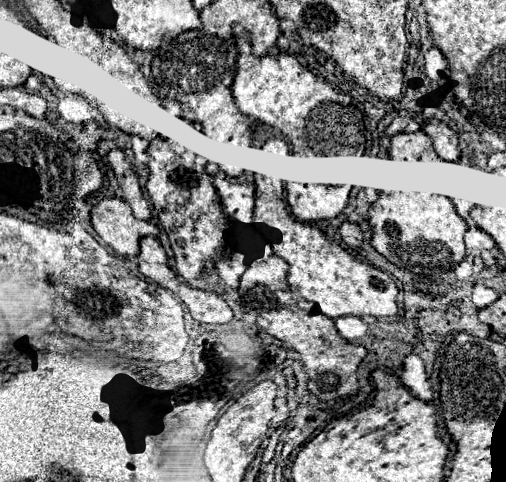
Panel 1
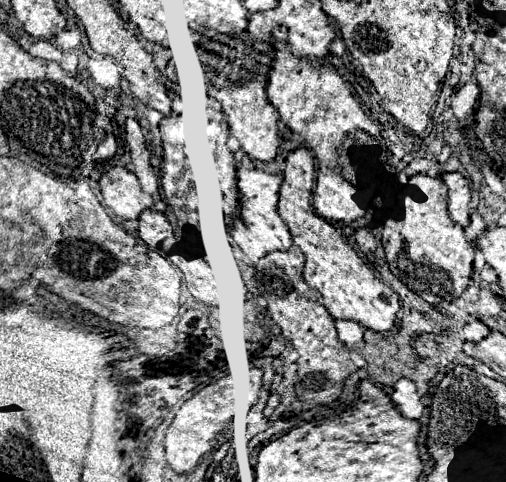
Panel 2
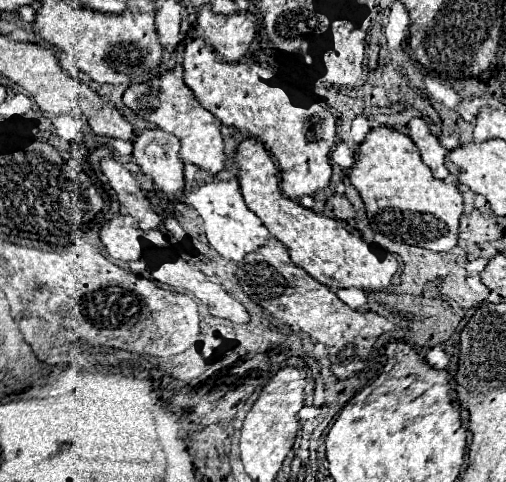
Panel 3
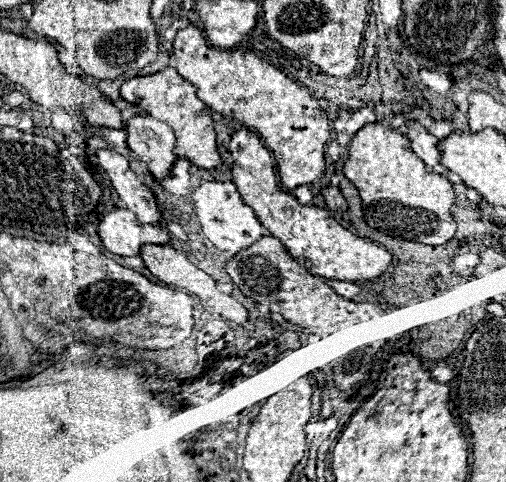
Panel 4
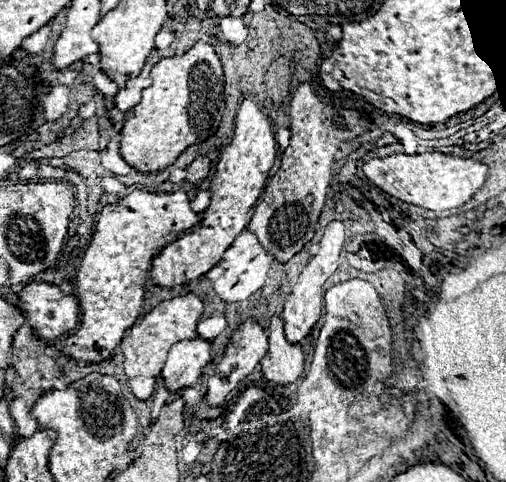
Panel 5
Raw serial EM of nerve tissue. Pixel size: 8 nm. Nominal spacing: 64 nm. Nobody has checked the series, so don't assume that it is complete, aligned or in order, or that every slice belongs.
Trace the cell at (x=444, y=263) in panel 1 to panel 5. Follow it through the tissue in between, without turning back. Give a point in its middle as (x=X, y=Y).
(x=184, y=104)

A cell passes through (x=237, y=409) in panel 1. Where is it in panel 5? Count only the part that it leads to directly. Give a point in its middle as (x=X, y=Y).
(x=437, y=181)

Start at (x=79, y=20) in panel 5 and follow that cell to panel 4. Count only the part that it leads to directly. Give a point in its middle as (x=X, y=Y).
(x=485, y=114)

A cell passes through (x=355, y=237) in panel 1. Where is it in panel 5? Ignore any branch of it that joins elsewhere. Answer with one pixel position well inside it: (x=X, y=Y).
(x=200, y=168)

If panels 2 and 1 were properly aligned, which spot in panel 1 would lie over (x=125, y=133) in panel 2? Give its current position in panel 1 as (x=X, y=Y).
(x=111, y=165)

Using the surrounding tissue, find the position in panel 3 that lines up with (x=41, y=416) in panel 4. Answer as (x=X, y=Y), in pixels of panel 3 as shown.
(x=49, y=430)

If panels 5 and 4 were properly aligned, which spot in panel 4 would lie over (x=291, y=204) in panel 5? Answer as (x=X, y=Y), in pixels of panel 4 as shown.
(x=277, y=282)

